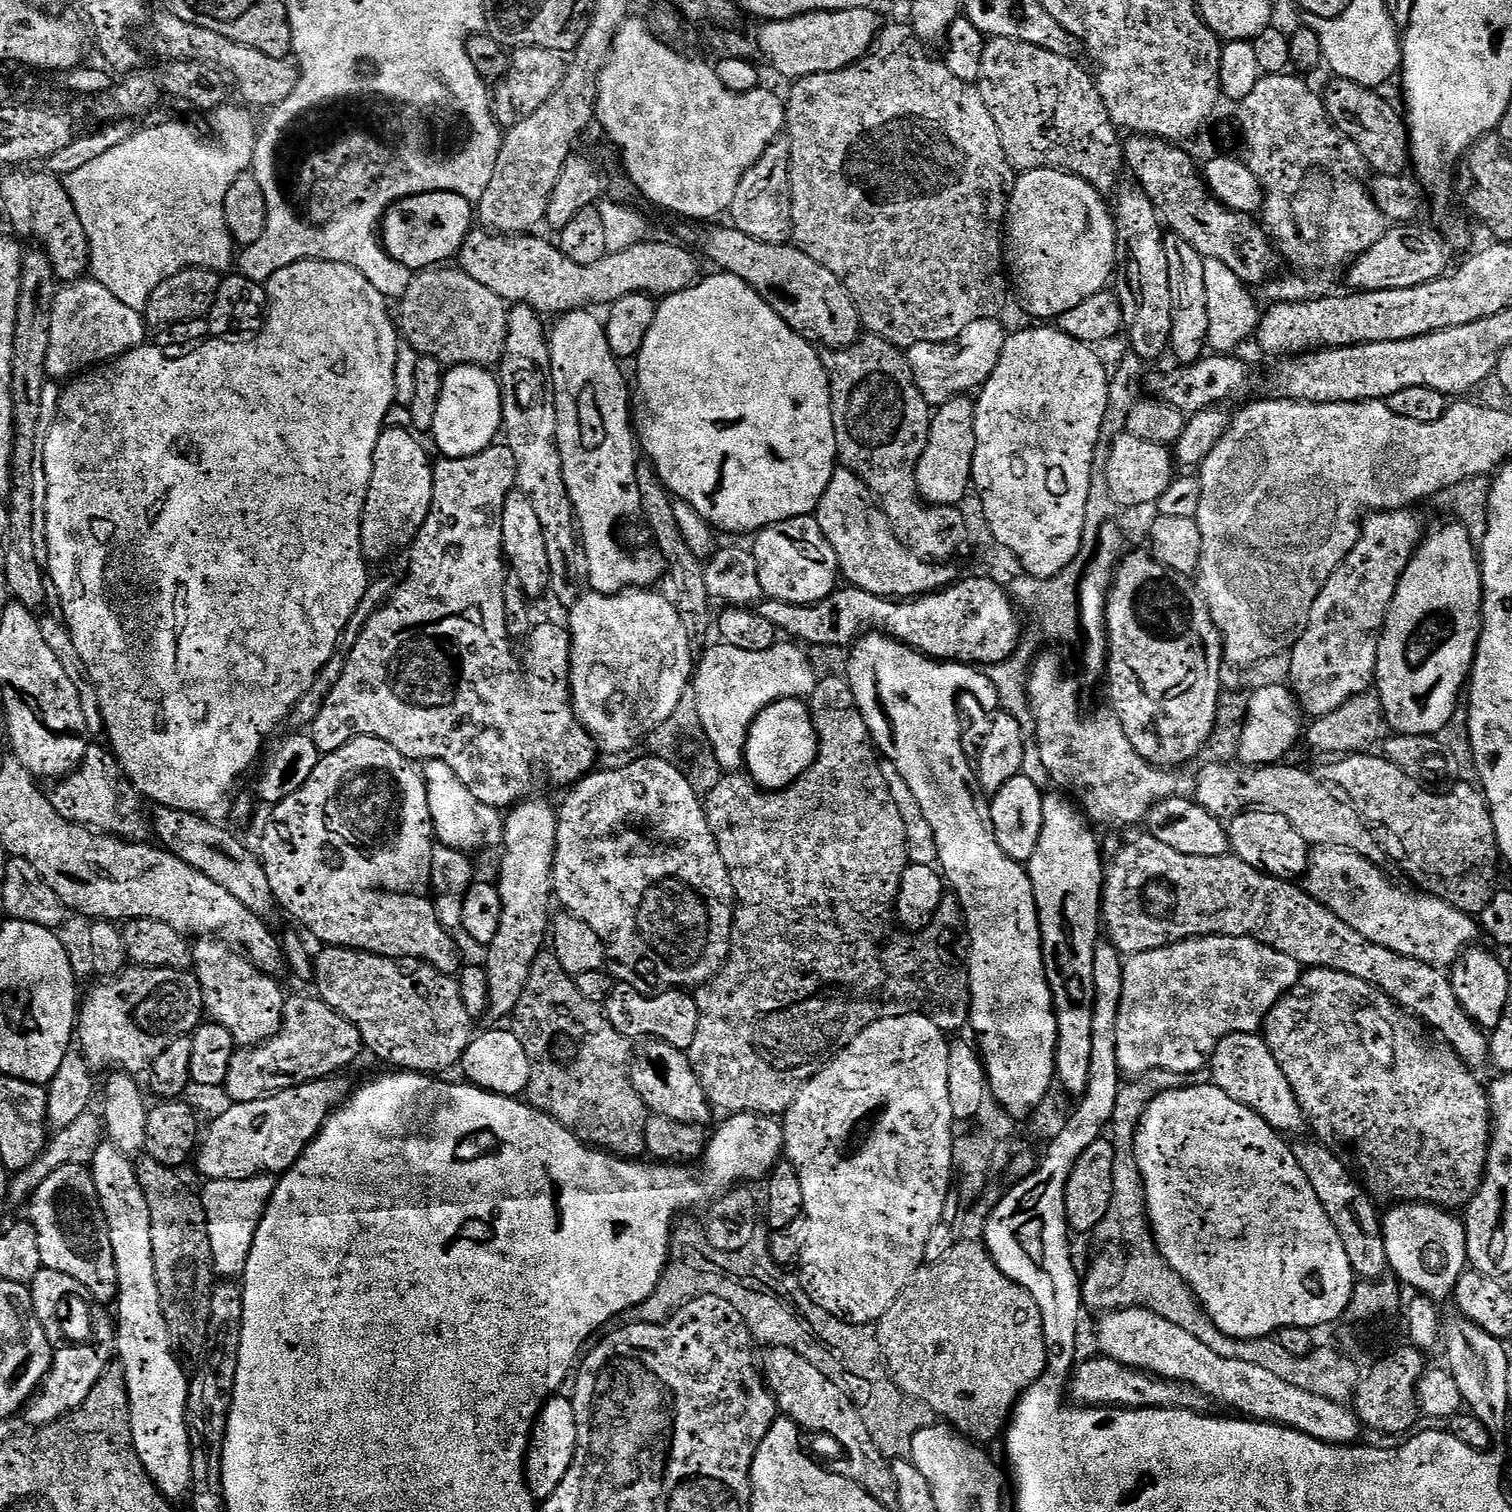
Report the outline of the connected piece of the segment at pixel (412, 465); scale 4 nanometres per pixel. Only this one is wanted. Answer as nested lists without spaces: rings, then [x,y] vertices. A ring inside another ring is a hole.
[[[385,427],[378,438],[378,446],[374,446],[374,470],[370,474],[370,490],[366,494],[364,513],[360,519],[360,537],[364,559],[369,562],[384,560],[396,551],[407,549],[416,539],[418,530],[426,522],[430,514],[430,502],[434,494],[433,457],[428,457],[426,449],[420,445],[421,437],[407,428]]]

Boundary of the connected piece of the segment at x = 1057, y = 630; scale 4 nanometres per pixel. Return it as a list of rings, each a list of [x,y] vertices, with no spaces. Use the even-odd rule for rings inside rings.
[[[1128,352],[1121,360],[1116,372],[1113,371],[1109,379],[1107,404],[1105,417],[1102,418],[1102,430],[1098,446],[1095,447],[1094,462],[1091,466],[1091,486],[1088,505],[1086,506],[1086,521],[1083,523],[1083,538],[1080,542],[1080,548],[1077,559],[1073,561],[1066,569],[1060,571],[1051,578],[1041,580],[1036,576],[1030,576],[1025,572],[1018,572],[1018,575],[1011,578],[1009,584],[1006,584],[1006,591],[1013,601],[1022,607],[1029,604],[1030,600],[1036,602],[1042,607],[1038,614],[1044,621],[1049,622],[1046,632],[1050,636],[1062,642],[1068,642],[1080,634],[1080,608],[1079,608],[1079,588],[1085,564],[1091,560],[1096,550],[1097,540],[1100,537],[1101,526],[1104,523],[1102,510],[1097,502],[1098,496],[1103,495],[1104,488],[1108,486],[1106,479],[1106,469],[1109,466],[1110,450],[1112,443],[1121,433],[1127,431],[1130,410],[1136,405],[1141,397],[1140,378],[1146,368],[1143,360],[1136,353]]]

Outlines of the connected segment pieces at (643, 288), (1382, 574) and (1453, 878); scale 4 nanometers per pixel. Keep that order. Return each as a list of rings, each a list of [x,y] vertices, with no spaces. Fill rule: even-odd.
[[[483,226],[473,227],[462,242],[458,253],[458,267],[460,271],[470,274],[474,282],[482,282],[482,286],[494,290],[494,294],[501,296],[505,302],[513,305],[527,304],[540,314],[588,310],[596,306],[592,304],[611,306],[616,301],[639,292],[653,298],[672,296],[675,292],[692,287],[702,276],[699,262],[686,249],[679,248],[676,244],[663,244],[655,238],[649,238],[638,246],[630,246],[630,250],[625,252],[609,252],[594,266],[578,266],[570,262],[570,258],[566,258],[566,254],[562,254],[553,241],[551,244],[548,240],[539,240],[536,234],[501,234]]]
[[[1403,508],[1393,512],[1369,511],[1361,523],[1360,537],[1354,550],[1350,550],[1350,554],[1338,566],[1338,570],[1330,574],[1326,586],[1322,586],[1310,610],[1306,630],[1300,635],[1290,653],[1292,665],[1288,668],[1286,679],[1300,708],[1307,715],[1309,712],[1309,717],[1330,714],[1338,710],[1342,702],[1373,687],[1376,679],[1376,655],[1380,636],[1384,633],[1384,620],[1388,616],[1388,607],[1398,590],[1398,582],[1422,539],[1420,520],[1414,513],[1415,511]]]
[[[1382,754],[1342,756],[1329,764],[1332,765],[1326,775],[1327,783],[1339,789],[1348,803],[1356,807],[1365,824],[1378,830],[1378,839],[1389,861],[1392,859],[1410,879],[1420,883],[1417,885],[1423,891],[1439,900],[1450,902],[1458,910],[1469,914],[1482,911],[1486,902],[1490,902],[1492,893],[1497,891],[1496,863],[1499,865],[1502,857],[1496,847],[1492,811],[1488,809],[1488,801],[1480,788],[1456,782],[1449,791],[1429,792],[1418,786],[1410,774],[1402,774],[1402,770]]]

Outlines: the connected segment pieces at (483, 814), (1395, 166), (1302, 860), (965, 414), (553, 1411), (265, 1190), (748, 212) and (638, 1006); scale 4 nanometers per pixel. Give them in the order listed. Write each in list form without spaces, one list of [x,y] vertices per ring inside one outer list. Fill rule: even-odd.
[[[426,760],[422,764],[424,789],[428,792],[428,809],[435,839],[445,848],[475,854],[479,848],[499,849],[504,843],[504,816],[501,809],[478,802],[470,790],[441,760]]]
[[[1339,78],[1331,81],[1328,89],[1323,89],[1324,105],[1328,108],[1328,117],[1338,130],[1342,130],[1362,150],[1364,159],[1373,173],[1381,176],[1403,176],[1410,168],[1410,145],[1408,125],[1405,117],[1396,113],[1392,104],[1380,97],[1379,91],[1363,88],[1352,80]]]
[[[1245,810],[1230,821],[1227,830],[1228,842],[1234,855],[1242,862],[1257,868],[1259,872],[1290,881],[1303,877],[1307,872],[1310,845],[1282,814]]]
[[[968,394],[950,398],[933,411],[926,450],[916,467],[916,488],[925,504],[963,505],[972,484],[972,468],[977,467],[975,421],[976,402]]]
[[[564,1394],[553,1395],[540,1409],[539,1416],[532,1426],[532,1434],[528,1442],[528,1455],[524,1466],[524,1479],[528,1481],[528,1489],[537,1501],[543,1502],[562,1486],[562,1478],[570,1470],[576,1453],[578,1442],[578,1426],[571,1399]]]
[[[261,1174],[245,1180],[209,1180],[203,1186],[202,1199],[210,1230],[215,1275],[220,1278],[243,1277],[244,1267],[250,1258],[250,1246],[254,1246],[254,1234],[276,1188],[276,1180],[271,1175]]]
[[[778,138],[750,170],[738,182],[738,194],[734,194],[734,202],[730,209],[731,227],[742,230],[742,234],[750,234],[750,238],[758,238],[758,242],[771,244],[786,244],[792,240],[792,159],[788,149],[787,139]]]
[[[617,983],[602,1007],[610,1026],[629,1038],[655,1038],[675,1048],[689,1048],[698,1030],[698,1006],[695,995],[684,990],[660,990],[657,996],[647,996],[632,984]]]

